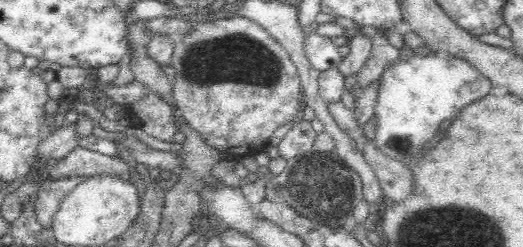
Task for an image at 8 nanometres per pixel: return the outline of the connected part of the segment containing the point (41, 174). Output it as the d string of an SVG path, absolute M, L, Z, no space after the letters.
M84 144L73 149L64 159L61 159L54 167L35 169L26 180L32 183L48 183L64 179L64 177L83 177L98 175L104 172L119 173L124 178L130 179L130 168L126 162L118 157L110 157L85 147Z

